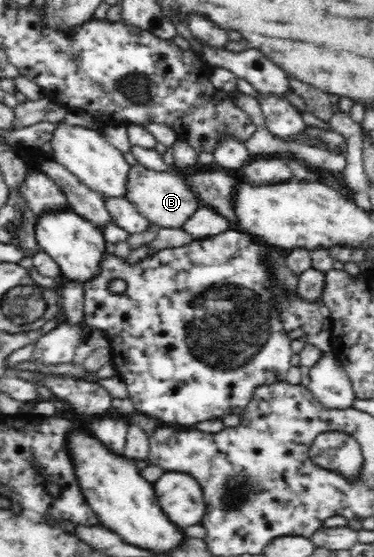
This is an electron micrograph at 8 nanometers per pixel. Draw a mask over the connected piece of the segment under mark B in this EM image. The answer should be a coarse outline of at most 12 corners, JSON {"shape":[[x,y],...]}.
{"shape":[[140,162],[124,195],[148,222],[180,228],[203,205],[180,174]]}

